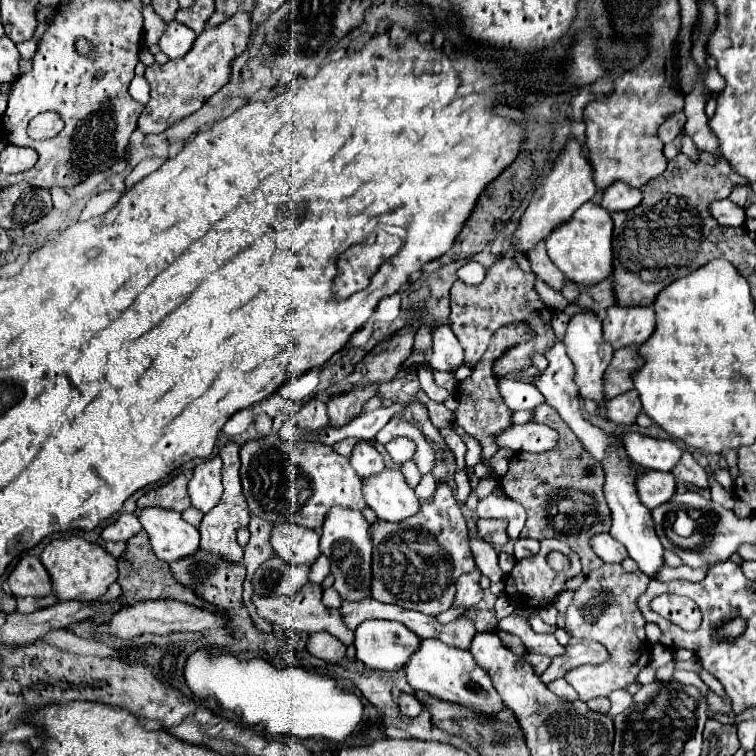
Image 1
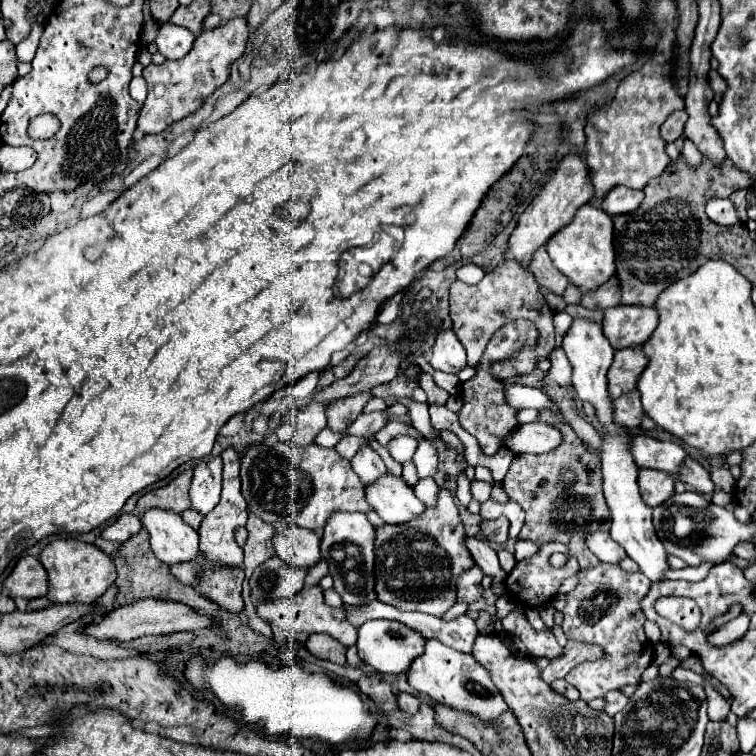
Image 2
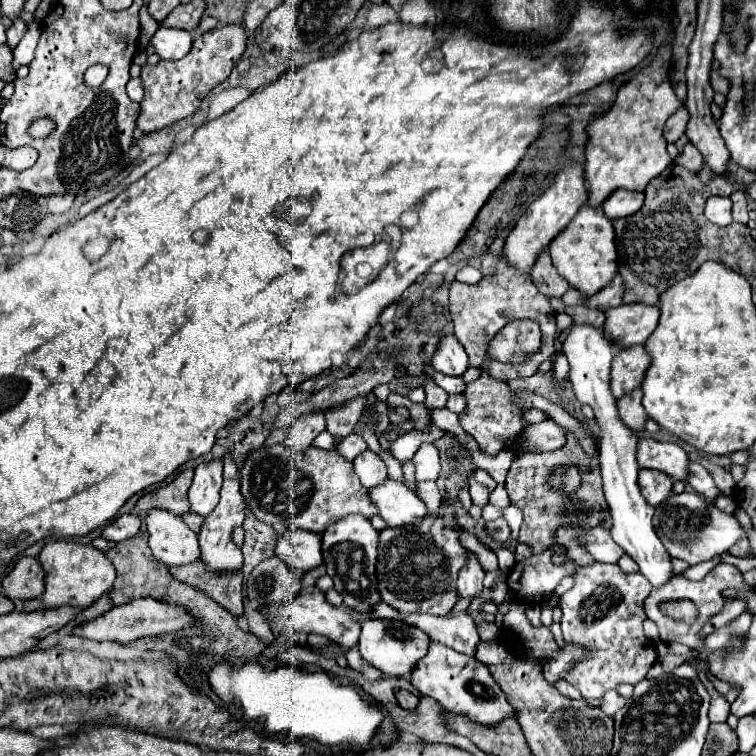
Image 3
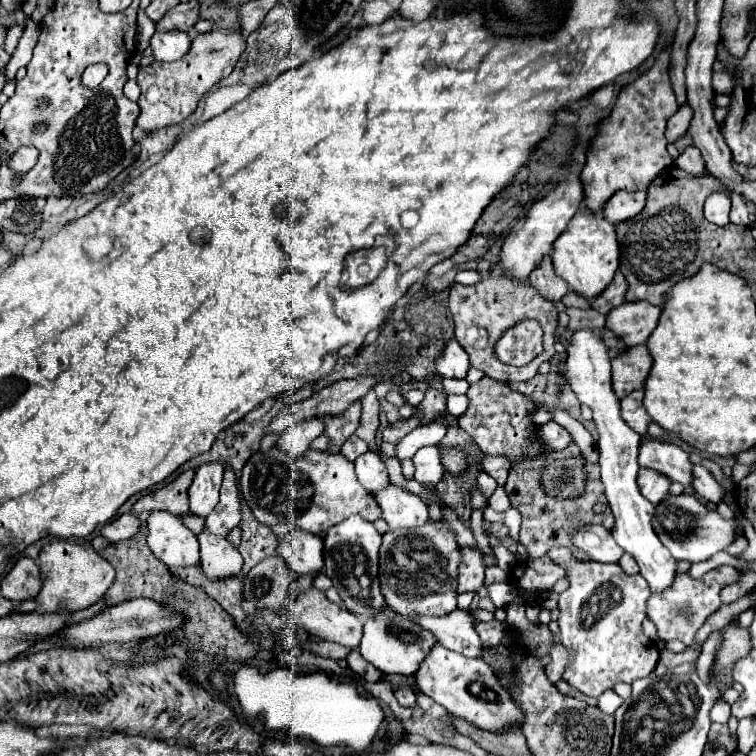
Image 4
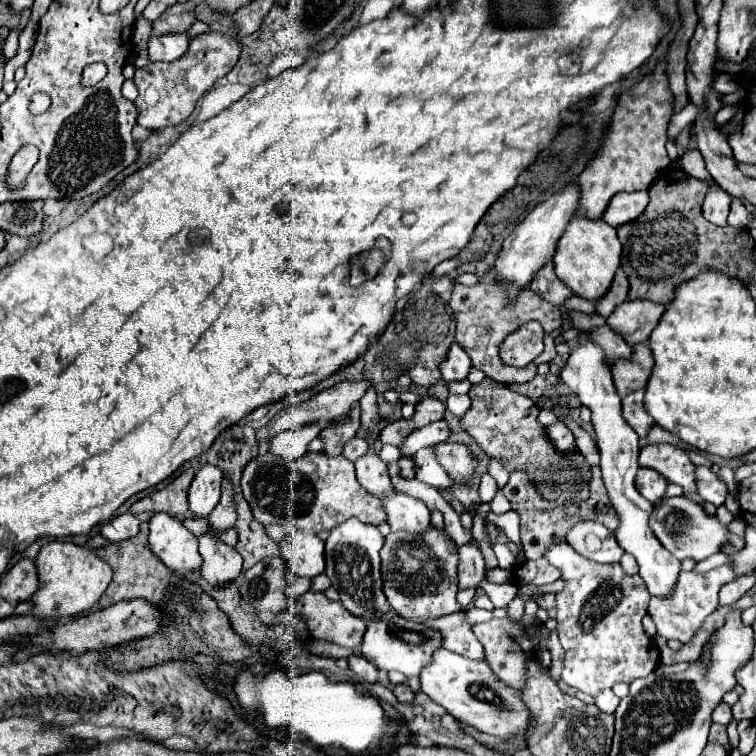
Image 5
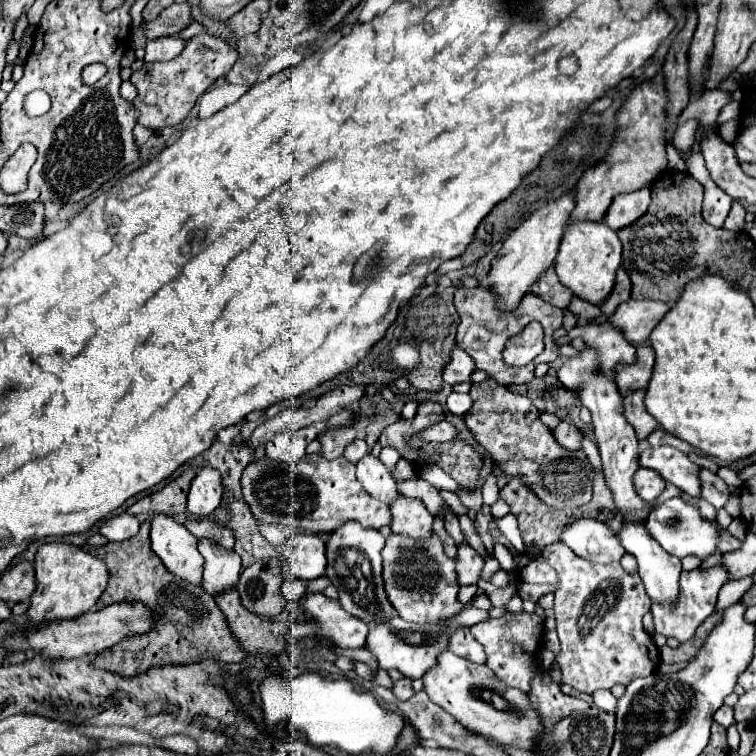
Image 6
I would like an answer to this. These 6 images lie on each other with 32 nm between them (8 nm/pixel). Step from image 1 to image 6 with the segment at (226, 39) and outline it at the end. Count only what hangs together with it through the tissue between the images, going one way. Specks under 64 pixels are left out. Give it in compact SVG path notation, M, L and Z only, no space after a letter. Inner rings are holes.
M202 32L186 42L184 52L170 62L146 62L140 70L132 74L132 84L138 90L138 96L134 98L134 106L138 108L138 124L150 128L150 130L160 130L166 126L176 126L180 124L190 110L194 108L196 100L220 78L224 76L234 62L238 60L238 50L234 42L226 42L220 36L212 36L208 32ZM154 92L156 102L144 102L146 94Z

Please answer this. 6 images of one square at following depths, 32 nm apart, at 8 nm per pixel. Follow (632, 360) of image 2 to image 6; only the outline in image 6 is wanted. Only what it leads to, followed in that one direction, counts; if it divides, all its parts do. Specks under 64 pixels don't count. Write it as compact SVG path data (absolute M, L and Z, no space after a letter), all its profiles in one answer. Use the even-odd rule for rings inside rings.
M650 342L636 344L636 362L634 364L618 364L614 370L616 386L620 396L628 396L634 390L646 388L654 368L654 350Z

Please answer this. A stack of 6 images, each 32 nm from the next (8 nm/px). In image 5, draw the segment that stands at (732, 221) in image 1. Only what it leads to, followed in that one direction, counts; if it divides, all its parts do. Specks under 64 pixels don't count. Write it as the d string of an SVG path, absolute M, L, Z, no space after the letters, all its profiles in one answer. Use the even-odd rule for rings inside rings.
M712 184L702 210L704 210L704 218L708 222L712 222L716 226L726 226L726 218L730 212L730 196L722 188L716 188L716 184Z

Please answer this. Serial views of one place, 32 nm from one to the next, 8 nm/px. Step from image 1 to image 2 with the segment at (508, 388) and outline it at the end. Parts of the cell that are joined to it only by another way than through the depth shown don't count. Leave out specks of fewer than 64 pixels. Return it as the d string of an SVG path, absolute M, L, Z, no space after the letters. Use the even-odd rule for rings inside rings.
M504 382L504 392L506 392L506 402L514 410L524 410L524 408L546 408L548 398L532 386L522 386L522 384L510 384Z

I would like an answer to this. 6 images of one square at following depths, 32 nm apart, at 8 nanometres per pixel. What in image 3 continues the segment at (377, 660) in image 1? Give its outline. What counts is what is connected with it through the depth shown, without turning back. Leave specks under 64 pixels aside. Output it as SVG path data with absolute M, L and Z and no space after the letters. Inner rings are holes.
M366 620L362 624L362 632L360 632L360 640L358 640L358 648L360 648L360 656L374 668L378 668L382 674L390 674L390 676L404 676L408 672L412 672L412 664L416 664L416 660L420 660L420 656L424 656L424 652L428 650L430 638L424 636L424 632L418 632L418 628L412 628L408 624L402 624L398 620Z

